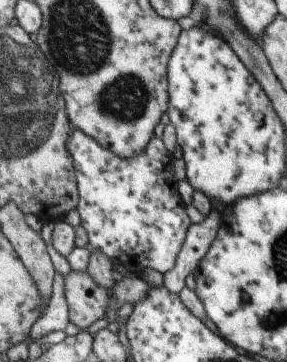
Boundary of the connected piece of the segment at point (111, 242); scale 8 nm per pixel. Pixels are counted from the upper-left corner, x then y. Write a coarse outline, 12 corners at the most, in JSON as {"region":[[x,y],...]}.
{"region":[[72,129],[66,148],[86,271],[173,265],[191,225],[156,136],[121,159]]}

